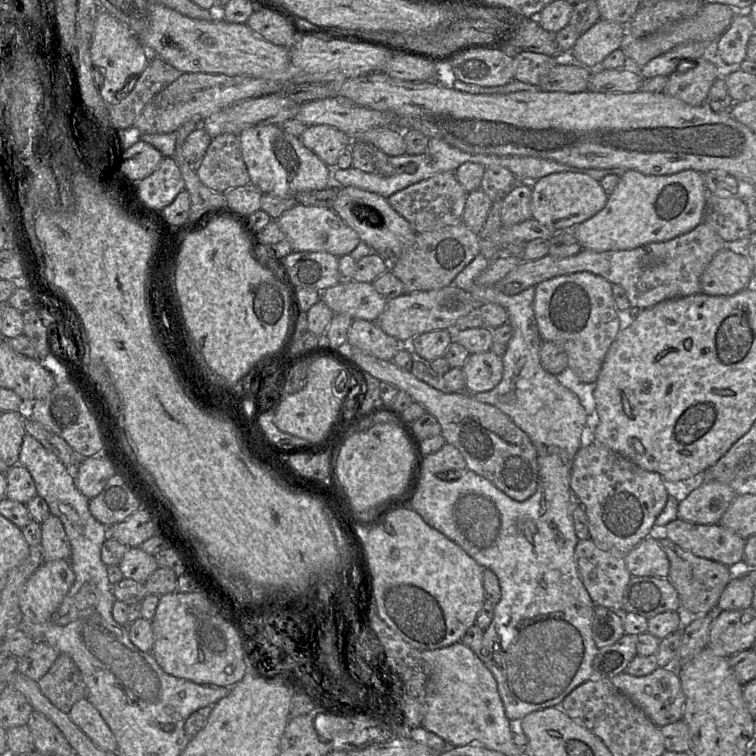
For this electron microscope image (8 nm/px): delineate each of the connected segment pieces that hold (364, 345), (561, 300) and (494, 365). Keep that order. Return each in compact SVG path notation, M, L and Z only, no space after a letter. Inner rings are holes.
M354 319L347 333L346 347L357 347L379 359L391 361L403 344L386 334L375 321Z
M587 271L560 275L535 286L534 314L543 342L561 346L568 357L568 367L584 383L595 383L607 351L618 335L618 309L612 284Z
M491 350L470 354L462 371L469 394L492 390L503 377L502 357Z

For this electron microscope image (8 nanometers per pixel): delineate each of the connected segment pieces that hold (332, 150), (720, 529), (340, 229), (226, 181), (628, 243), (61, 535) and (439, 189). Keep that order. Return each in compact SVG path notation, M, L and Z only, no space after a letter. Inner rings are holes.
M325 124L307 126L299 139L331 169L336 168L340 153L352 141L344 132Z
M679 518L666 526L667 538L695 556L730 567L742 562L746 539L721 524L695 524Z
M299 203L285 211L277 223L290 241L292 252L327 252L341 257L350 254L360 243L358 234L332 208Z
M223 133L213 138L200 162L197 175L206 187L218 193L249 184L250 177L238 135Z
M627 170L609 194L602 210L562 230L573 234L582 249L594 252L630 250L652 242L667 241L703 222L708 194L703 174L695 170L670 175L646 175Z
M51 514L41 523L41 532L43 562L69 560L71 547L60 519Z
M440 172L392 194L387 200L416 233L423 233L462 221L467 195L455 172Z

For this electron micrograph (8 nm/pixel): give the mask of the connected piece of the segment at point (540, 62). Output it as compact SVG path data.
M521 52L514 56L514 80L537 86L557 64L558 59L534 52Z

